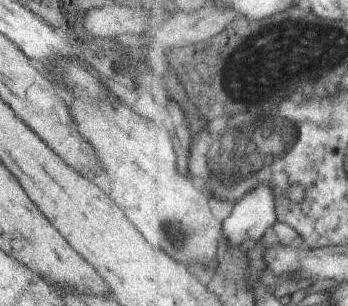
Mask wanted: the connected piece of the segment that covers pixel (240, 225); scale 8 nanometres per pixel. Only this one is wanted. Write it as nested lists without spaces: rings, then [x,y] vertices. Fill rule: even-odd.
[[[260,185],[235,203],[229,217],[223,220],[223,234],[231,247],[248,247],[265,238],[266,230],[278,220],[275,193],[271,185]]]

